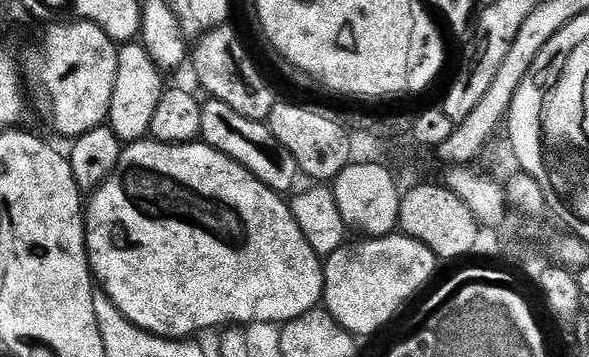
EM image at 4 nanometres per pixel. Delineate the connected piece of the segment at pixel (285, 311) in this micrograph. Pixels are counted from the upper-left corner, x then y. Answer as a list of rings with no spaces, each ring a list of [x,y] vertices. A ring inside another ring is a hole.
[[[122,157],[119,159],[117,169],[103,184],[92,194],[93,202],[88,202],[85,213],[85,248],[89,255],[89,267],[95,278],[96,284],[115,303],[115,307],[133,325],[138,325],[146,333],[154,337],[166,339],[189,339],[192,333],[201,333],[204,329],[217,329],[222,327],[253,327],[256,321],[278,321],[284,323],[293,321],[299,315],[318,308],[325,295],[325,270],[319,254],[307,243],[299,223],[293,218],[292,208],[287,204],[286,198],[266,187],[259,178],[252,175],[246,179],[252,188],[247,185],[241,189],[239,209],[229,201],[215,201],[205,193],[197,191],[189,183],[177,181],[171,173],[161,173],[143,163],[129,163],[125,165]]]

